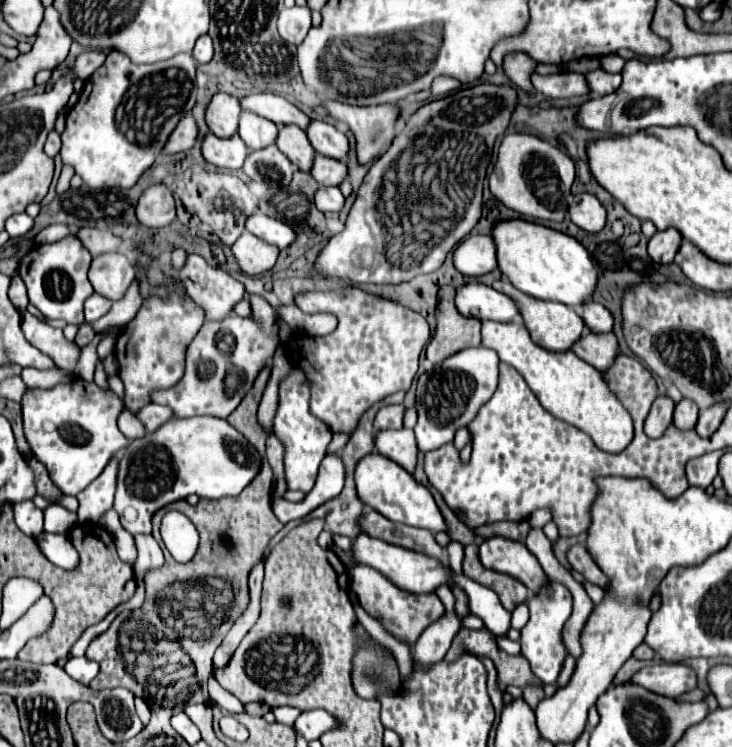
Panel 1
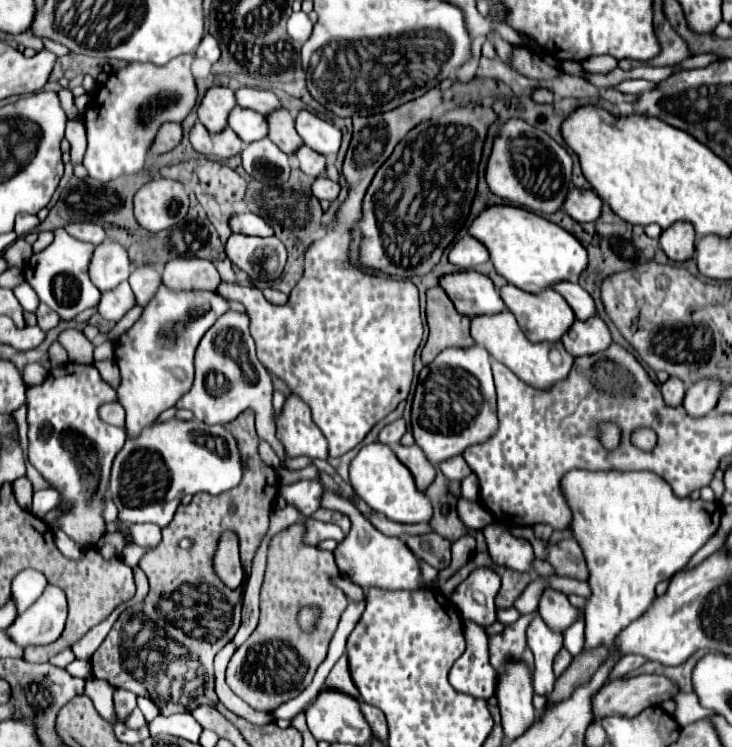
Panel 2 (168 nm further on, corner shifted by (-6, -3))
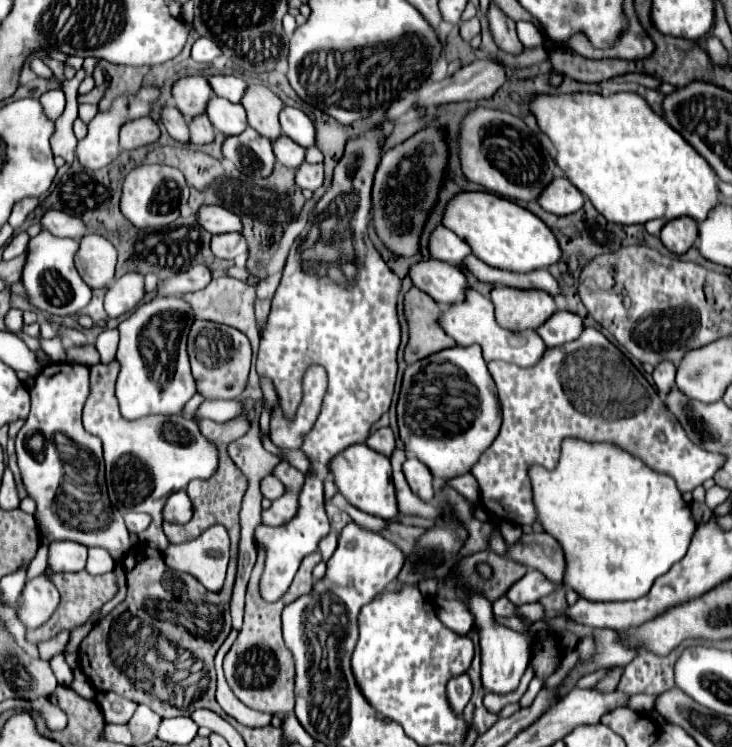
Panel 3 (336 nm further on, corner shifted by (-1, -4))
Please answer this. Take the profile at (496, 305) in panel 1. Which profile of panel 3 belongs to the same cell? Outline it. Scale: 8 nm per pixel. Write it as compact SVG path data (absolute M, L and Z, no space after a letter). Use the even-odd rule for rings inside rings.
M433 258L415 262L409 268L409 278L413 280L413 286L429 294L441 306L461 302L465 298L463 290L469 286L465 274L457 266Z

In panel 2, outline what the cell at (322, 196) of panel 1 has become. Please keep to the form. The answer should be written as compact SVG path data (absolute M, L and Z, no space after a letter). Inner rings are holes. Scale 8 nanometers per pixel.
M320 177L312 183L312 193L318 199L326 199L326 201L334 201L340 195L340 185L330 181L328 177Z

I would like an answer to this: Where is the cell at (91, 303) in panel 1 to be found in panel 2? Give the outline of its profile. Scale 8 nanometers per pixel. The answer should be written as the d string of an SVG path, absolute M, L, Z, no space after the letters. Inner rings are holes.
M124 281L122 285L118 285L112 291L102 293L102 299L98 303L98 313L106 319L106 321L120 321L126 311L130 311L134 307L134 293L128 285L128 281Z

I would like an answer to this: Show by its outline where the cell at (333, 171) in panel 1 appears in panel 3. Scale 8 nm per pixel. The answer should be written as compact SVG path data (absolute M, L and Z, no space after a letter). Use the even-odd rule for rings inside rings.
M285 134L273 140L273 152L275 152L275 158L287 168L297 168L305 156L305 150Z

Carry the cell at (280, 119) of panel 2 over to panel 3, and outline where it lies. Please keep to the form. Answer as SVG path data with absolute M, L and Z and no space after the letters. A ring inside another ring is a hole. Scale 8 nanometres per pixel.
M249 84L247 92L243 94L241 104L247 112L249 126L255 128L261 136L275 140L281 134L279 112L283 108L283 102L267 86Z

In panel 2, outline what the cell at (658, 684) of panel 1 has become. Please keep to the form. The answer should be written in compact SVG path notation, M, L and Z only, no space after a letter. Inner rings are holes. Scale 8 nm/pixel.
M636 675L636 677L624 677L624 679L614 679L608 681L592 699L594 707L594 721L600 721L606 715L618 715L618 717L634 717L646 707L662 705L664 701L672 699L678 695L676 683L672 679L666 679L664 675Z

